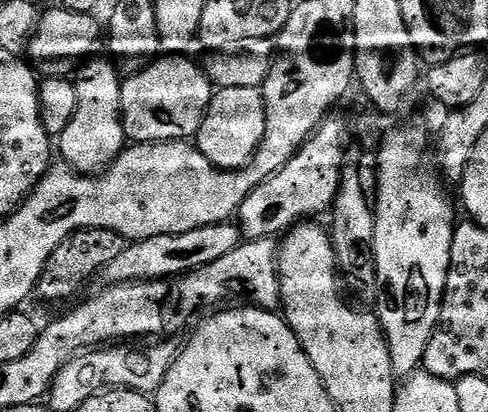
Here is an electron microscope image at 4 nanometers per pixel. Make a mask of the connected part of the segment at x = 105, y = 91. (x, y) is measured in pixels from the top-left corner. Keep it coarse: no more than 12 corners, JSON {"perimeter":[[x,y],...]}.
{"perimeter":[[114,61],[78,67],[77,112],[58,157],[92,176],[128,141]]}

